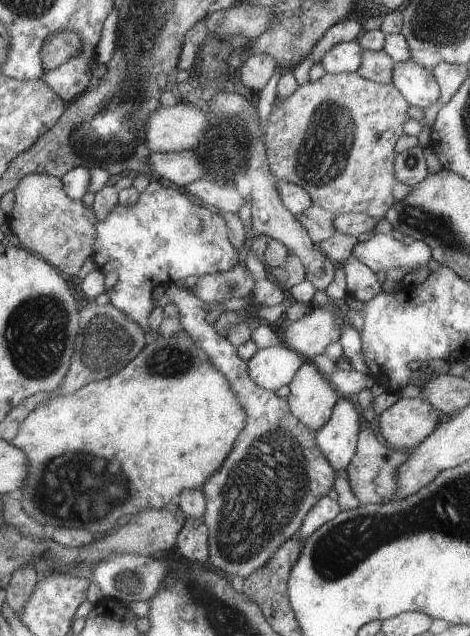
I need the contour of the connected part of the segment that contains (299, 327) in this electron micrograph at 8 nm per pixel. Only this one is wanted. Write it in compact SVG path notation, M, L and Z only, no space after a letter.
M313 309L307 316L289 324L281 338L282 344L311 359L313 356L325 354L325 348L331 342L339 341L341 328L345 324L350 324L345 309L339 311L337 318L333 312Z

